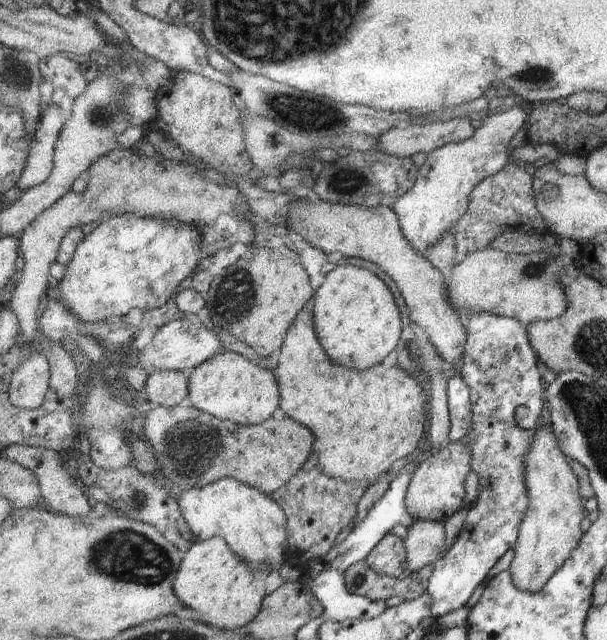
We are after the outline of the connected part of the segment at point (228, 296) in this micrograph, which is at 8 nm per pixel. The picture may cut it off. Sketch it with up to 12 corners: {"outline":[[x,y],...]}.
{"outline":[[293,249],[215,276],[210,324],[272,357],[314,297]]}

